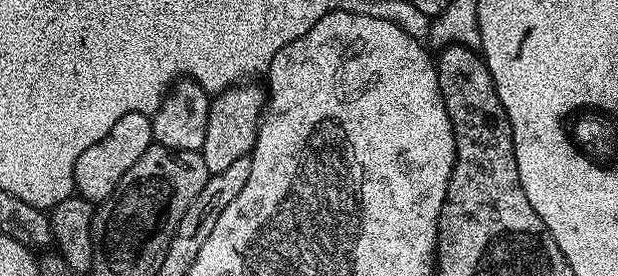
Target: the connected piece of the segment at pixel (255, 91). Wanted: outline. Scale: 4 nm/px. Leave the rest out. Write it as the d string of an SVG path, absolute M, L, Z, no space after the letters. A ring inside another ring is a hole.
M238 84L221 91L209 103L207 120L207 140L199 152L207 164L210 174L223 172L223 168L240 158L252 155L253 146L257 143L257 130L261 127L261 116L265 113L267 94L257 84Z

